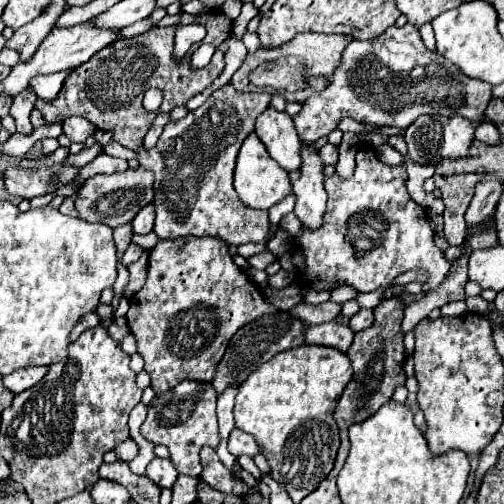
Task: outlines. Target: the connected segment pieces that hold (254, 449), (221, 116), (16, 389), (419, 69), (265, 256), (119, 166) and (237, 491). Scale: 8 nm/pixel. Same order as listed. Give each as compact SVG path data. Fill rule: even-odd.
M235 428L235 430L231 432L231 436L229 436L229 452L231 452L233 456L247 454L247 456L251 456L251 458L257 456L257 454L261 454L255 438L249 436L249 434L245 434L245 432L239 430L239 428Z
M231 84L215 90L203 106L197 110L189 112L185 118L177 122L169 122L157 140L153 148L141 148L137 150L137 162L145 168L149 168L155 174L155 228L153 232L163 238L163 240L175 240L175 238L185 238L185 236L213 236L219 238L227 244L239 246L247 242L261 242L265 244L270 232L275 233L279 222L285 214L293 211L295 205L295 195L291 192L284 200L267 210L255 210L245 206L235 188L233 188L233 168L235 168L235 158L237 152L243 144L243 140L253 132L255 118L267 110L271 94L267 92L237 92Z
M29 366L29 368L21 368L21 370L15 370L7 376L3 376L3 384L13 394L19 394L19 392L35 386L45 374L47 374L47 366Z
M407 24L403 28L391 26L385 34L377 36L373 40L365 40L365 42L363 40L351 40L341 54L341 66L337 66L333 76L327 78L325 90L309 96L303 102L303 108L299 110L299 114L293 116L293 122L295 122L297 134L299 134L301 140L315 142L321 136L329 136L329 132L333 132L345 116L349 116L357 122L365 122L365 124L397 126L397 128L407 128L409 124L413 124L423 114L453 116L457 112L457 114L461 114L469 120L481 120L489 100L491 100L491 84L465 76L453 62L449 62L441 54L427 50L423 40L419 38L417 28ZM437 88L445 88L445 98L437 94Z
M266 249L263 252L259 252L259 254L255 254L255 256L249 256L247 260L249 260L249 266L253 266L257 270L265 270L265 266L269 266L271 262L275 262L277 258Z
M99 154L93 162L89 162L80 169L75 183L79 184L79 182L96 174L115 174L115 172L125 172L125 170L127 170L127 160L113 158L107 154Z
M205 446L205 450L201 450L201 480L205 480L205 484L215 486L215 490L223 490L223 494L233 494L233 496L245 496L249 492L249 486L239 480L233 478L229 468L225 468L225 464L217 458L217 452L209 446Z

